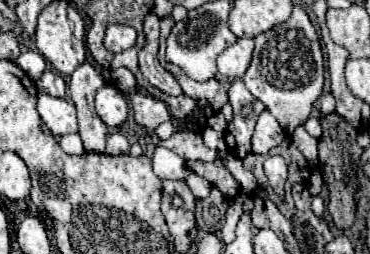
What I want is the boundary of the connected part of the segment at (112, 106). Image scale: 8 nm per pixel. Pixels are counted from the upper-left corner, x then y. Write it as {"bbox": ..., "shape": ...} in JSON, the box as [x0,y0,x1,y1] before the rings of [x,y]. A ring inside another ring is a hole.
{"bbox":[95,86,129,126],"shape":[[[105,86],[97,92],[95,110],[107,126],[121,126],[129,116],[129,106],[125,96],[113,86]]]}

